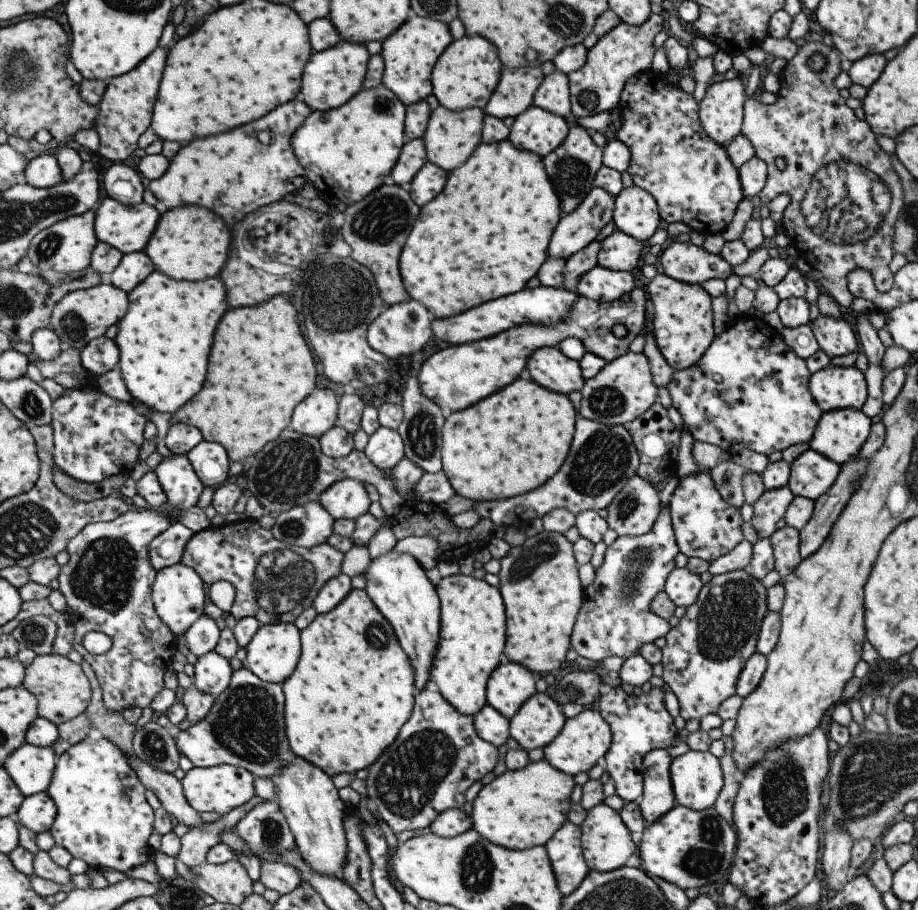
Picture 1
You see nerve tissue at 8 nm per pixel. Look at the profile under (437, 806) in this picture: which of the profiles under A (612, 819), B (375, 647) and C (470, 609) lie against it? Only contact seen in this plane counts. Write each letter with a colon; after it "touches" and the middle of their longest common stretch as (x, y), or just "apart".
A: apart
B: touches (397, 732)
C: touches (452, 705)

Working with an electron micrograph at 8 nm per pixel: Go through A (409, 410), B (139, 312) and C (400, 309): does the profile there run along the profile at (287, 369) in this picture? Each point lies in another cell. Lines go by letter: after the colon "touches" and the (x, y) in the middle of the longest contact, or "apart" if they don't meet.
A: apart
B: touches (209, 365)
C: apart

